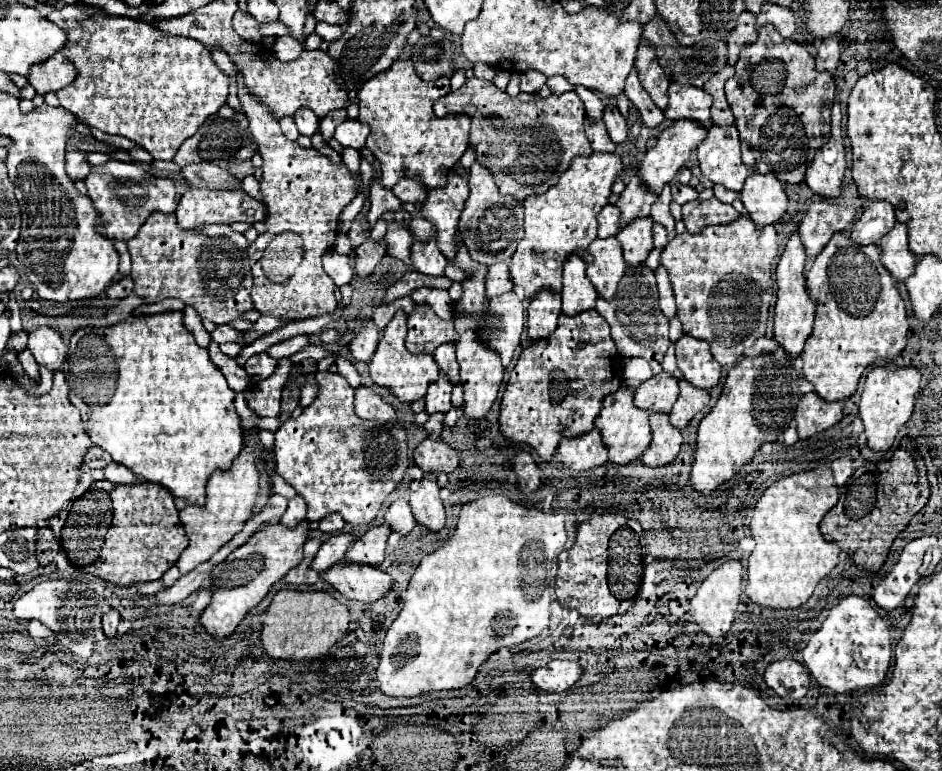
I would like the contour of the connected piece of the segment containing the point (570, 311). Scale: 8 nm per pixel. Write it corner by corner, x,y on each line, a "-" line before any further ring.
571,255
563,265
563,315
579,315
595,309
597,291
585,275
585,263
577,255

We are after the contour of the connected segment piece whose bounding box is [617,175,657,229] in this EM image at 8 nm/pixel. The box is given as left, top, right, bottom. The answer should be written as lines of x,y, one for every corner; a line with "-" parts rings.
639,175
631,177
629,185
619,195
619,201
617,201
617,207
621,211
621,229
627,227
637,217
649,217
649,209
655,199
657,199
657,195
653,195
645,189

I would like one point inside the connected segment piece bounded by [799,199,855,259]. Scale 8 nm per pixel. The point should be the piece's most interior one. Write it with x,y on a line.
824,219

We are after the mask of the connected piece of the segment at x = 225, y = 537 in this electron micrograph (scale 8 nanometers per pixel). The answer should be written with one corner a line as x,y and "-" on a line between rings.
245,437
245,447
235,459
229,471
215,471
207,483
207,503
205,507
185,507
181,511
181,525
189,539
187,549
181,553
177,567
181,575
193,571
199,563
209,561
225,543
233,539
243,529
243,523
251,517
255,497
259,491
259,469
255,467
257,451
251,447
253,441

